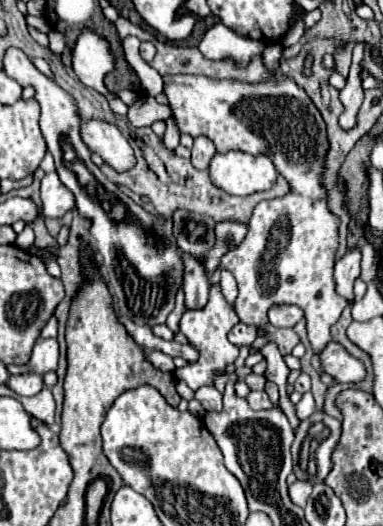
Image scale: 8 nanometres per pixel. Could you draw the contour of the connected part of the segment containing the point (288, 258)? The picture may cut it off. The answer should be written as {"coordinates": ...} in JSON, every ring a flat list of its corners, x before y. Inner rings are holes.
{"coordinates":[[279,44,265,46,261,58,265,68,269,70,269,78,257,84,247,84,239,80,213,80,207,76,189,76,189,74,163,76,163,78,165,78,165,94,169,98,169,107,181,134,207,136,217,146,219,154,225,154,229,150,267,154,275,164,275,170,283,174,291,184,291,194,287,194,285,198,279,198,277,202,261,202,255,206,253,216,247,224,247,236,237,248,233,248,221,258,219,270,229,270,237,280,239,296,235,300,235,306,237,306,239,320,245,324,255,324,255,326,267,324,265,314,269,306,273,306,273,302,293,302,305,312,309,342,313,348,311,364,315,372,321,376,325,372,321,368,319,354,331,342,329,328,337,322,341,310,347,306,345,298,341,298,335,292,335,282,333,282,333,258,337,250,339,220,327,210,325,206,327,194,325,188,321,186,323,162,329,148,325,122,319,110,313,106,313,102,309,102,305,90,301,90,301,86,297,86,289,76,277,74,281,52,283,50]]}

